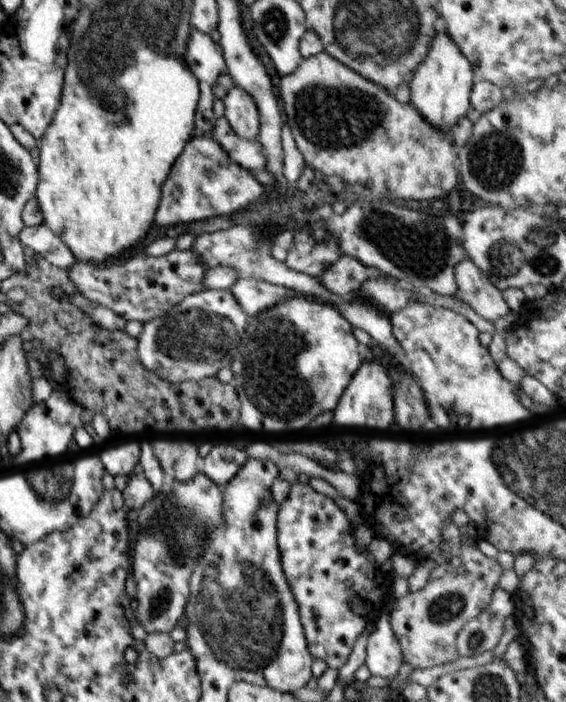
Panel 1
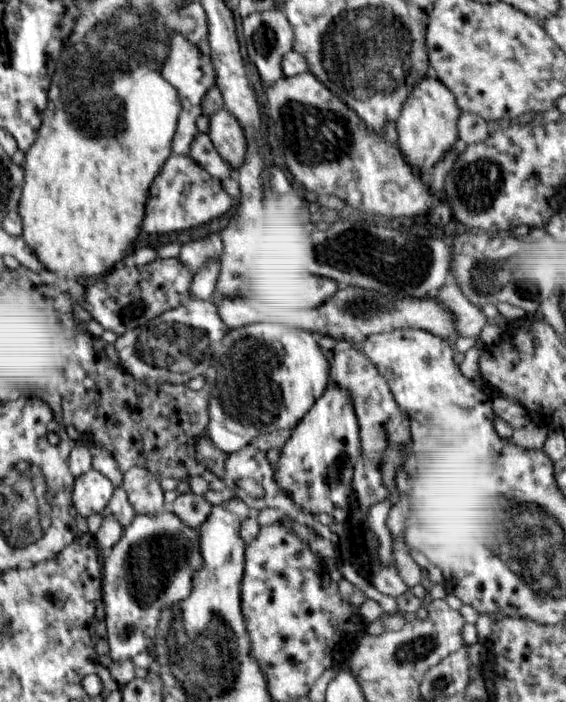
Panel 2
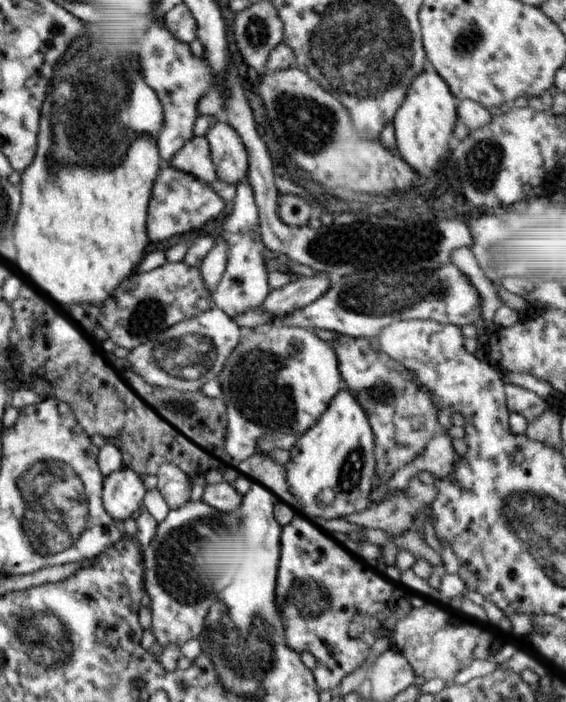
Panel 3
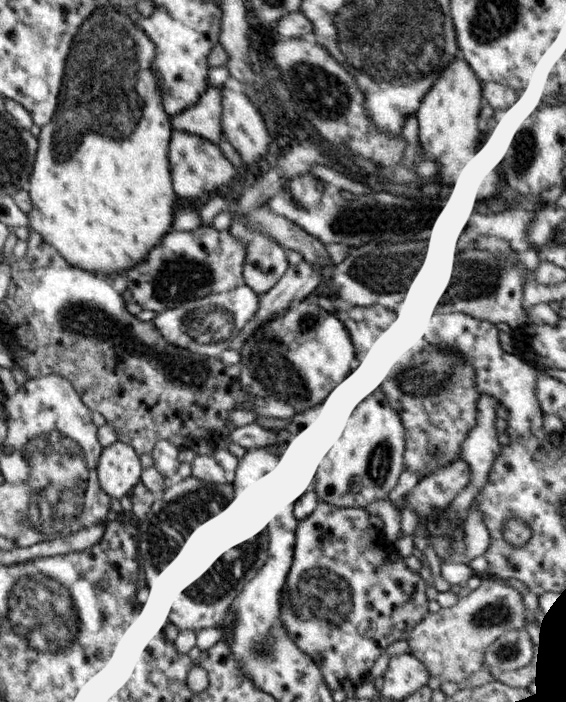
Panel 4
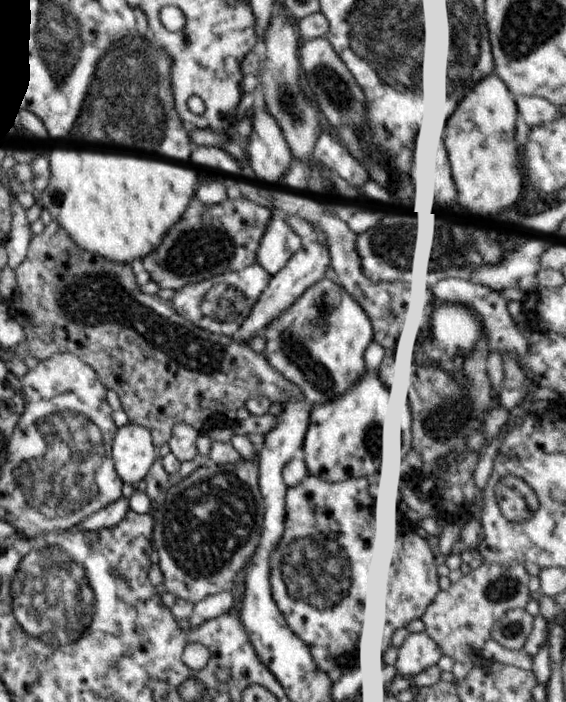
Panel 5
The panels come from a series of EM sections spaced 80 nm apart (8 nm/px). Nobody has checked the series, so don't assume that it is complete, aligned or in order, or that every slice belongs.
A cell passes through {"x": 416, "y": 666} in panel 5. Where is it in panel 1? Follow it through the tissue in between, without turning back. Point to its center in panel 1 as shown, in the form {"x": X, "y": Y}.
{"x": 385, "y": 656}

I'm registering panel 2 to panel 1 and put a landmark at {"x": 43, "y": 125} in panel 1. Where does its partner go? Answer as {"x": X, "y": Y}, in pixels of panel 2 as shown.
{"x": 24, "y": 132}

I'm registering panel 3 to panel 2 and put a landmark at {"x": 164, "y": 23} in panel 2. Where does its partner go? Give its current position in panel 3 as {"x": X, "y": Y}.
{"x": 149, "y": 29}

